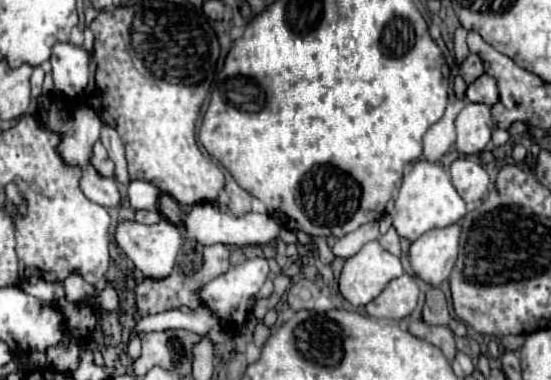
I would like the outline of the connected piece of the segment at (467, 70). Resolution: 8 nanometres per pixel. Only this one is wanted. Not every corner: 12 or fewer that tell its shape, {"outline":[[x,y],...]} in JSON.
{"outline":[[474,53],[460,65],[460,77],[472,85],[484,73],[482,59]]}

